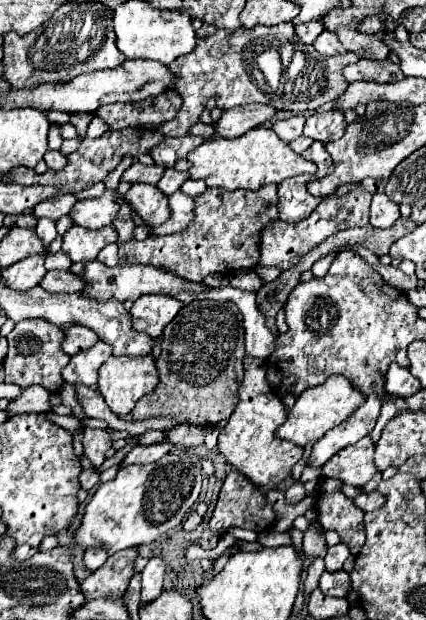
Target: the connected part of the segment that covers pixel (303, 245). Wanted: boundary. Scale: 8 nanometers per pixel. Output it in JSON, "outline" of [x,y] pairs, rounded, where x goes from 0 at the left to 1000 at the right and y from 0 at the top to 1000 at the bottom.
{"outline":[[[840,305],[826,308],[808,318],[765,318],[732,344],[728,350],[700,356],[700,360],[671,360],[671,356],[634,356],[615,373],[610,373],[610,431],[653,431],[657,437],[671,437],[690,431],[728,402],[751,395],[765,382],[822,369],[822,366],[859,366],[869,360],[869,324],[873,315]]]}

